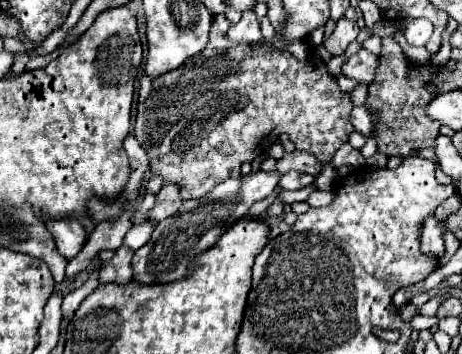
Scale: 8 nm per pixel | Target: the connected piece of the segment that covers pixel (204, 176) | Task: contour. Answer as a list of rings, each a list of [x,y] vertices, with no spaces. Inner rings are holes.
[[[213,16],[213,24],[211,24],[211,42],[207,44],[207,50],[203,50],[203,54],[195,54],[195,58],[191,58],[191,62],[185,62],[183,66],[179,66],[179,70],[171,72],[171,74],[163,74],[163,78],[147,78],[147,74],[141,76],[139,80],[139,98],[137,98],[137,120],[135,120],[135,138],[139,140],[139,144],[145,148],[147,156],[149,156],[149,168],[151,174],[161,176],[165,184],[179,184],[181,186],[181,198],[189,200],[189,198],[201,198],[205,196],[209,190],[213,190],[217,184],[225,182],[227,178],[239,178],[241,172],[241,164],[245,160],[255,160],[257,156],[265,154],[281,134],[289,134],[291,142],[297,146],[297,150],[305,150],[315,154],[323,164],[331,162],[333,154],[349,140],[349,134],[355,130],[353,124],[349,122],[349,114],[353,110],[353,102],[349,98],[347,92],[339,90],[337,79],[329,75],[327,72],[327,64],[317,56],[315,48],[309,46],[309,56],[307,60],[297,60],[295,56],[291,56],[289,52],[283,54],[271,54],[269,50],[263,50],[263,46],[255,46],[255,50],[237,50],[237,42],[227,40],[225,34],[225,16]]]

